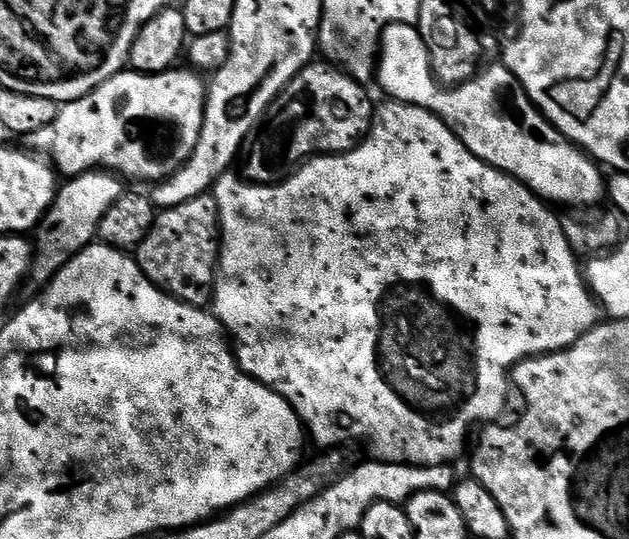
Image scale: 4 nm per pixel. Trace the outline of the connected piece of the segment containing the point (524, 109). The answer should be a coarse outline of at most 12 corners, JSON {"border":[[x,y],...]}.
{"border":[[421,32],[381,34],[390,100],[437,115],[550,204],[593,207],[602,168],[504,65],[442,85]]}

